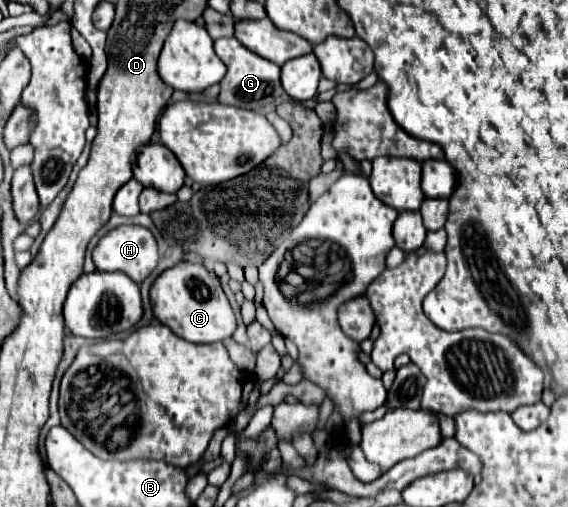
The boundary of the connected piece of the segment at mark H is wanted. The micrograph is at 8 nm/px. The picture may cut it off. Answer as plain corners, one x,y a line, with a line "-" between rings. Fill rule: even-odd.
118,225
100,237
92,251
92,259
98,271
120,271
128,275
134,283
142,283
158,263
158,247
152,233
140,225

